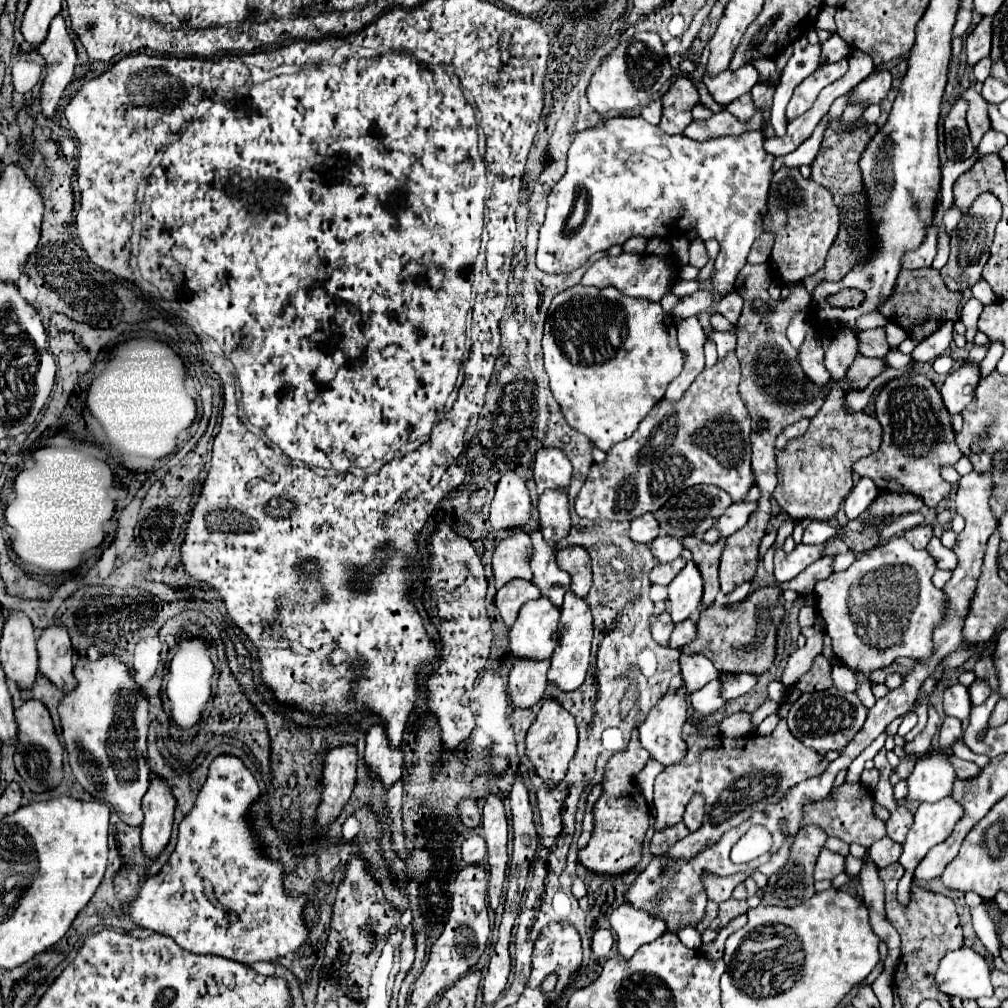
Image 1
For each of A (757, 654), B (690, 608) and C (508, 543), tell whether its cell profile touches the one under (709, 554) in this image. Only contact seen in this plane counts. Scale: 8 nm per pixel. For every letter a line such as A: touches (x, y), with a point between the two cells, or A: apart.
A: touches (708, 606)
B: touches (701, 581)
C: apart

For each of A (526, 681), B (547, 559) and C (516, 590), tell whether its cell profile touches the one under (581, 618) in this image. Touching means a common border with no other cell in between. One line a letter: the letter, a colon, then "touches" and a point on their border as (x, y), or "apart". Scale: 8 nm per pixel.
A: touches (547, 672)
B: touches (563, 599)
C: apart

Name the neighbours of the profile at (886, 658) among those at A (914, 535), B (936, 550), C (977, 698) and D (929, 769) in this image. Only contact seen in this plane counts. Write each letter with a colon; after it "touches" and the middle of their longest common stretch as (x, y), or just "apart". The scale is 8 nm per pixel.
A: touches (911, 543)
B: touches (932, 556)
C: apart
D: apart

